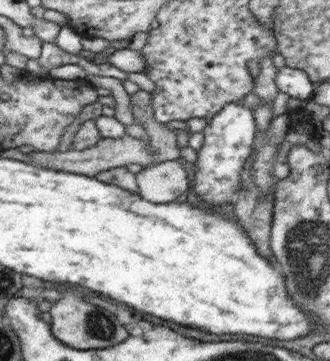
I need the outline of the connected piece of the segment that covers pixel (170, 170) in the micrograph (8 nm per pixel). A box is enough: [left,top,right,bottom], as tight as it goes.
[136,159,191,202]

